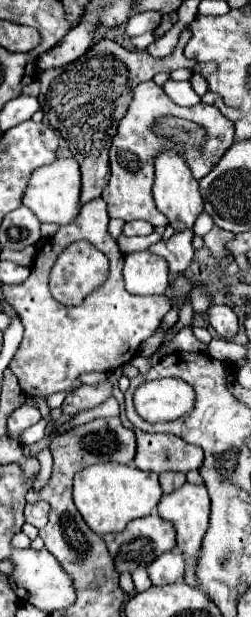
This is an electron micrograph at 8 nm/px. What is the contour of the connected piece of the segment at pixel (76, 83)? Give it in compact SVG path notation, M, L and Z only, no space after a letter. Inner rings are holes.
M188 29L180 33L176 49L167 57L156 59L148 51L126 51L110 39L100 39L94 51L88 51L84 59L72 63L72 67L58 67L52 71L40 73L40 107L46 113L50 125L62 135L68 143L68 149L74 153L82 171L82 193L80 203L88 203L100 197L102 189L108 185L110 167L108 167L108 149L116 133L116 123L112 119L112 107L122 105L132 99L132 91L144 79L154 79L154 75L193 69L196 61L184 57L184 45L188 43ZM144 69L150 69L150 77L144 77Z

